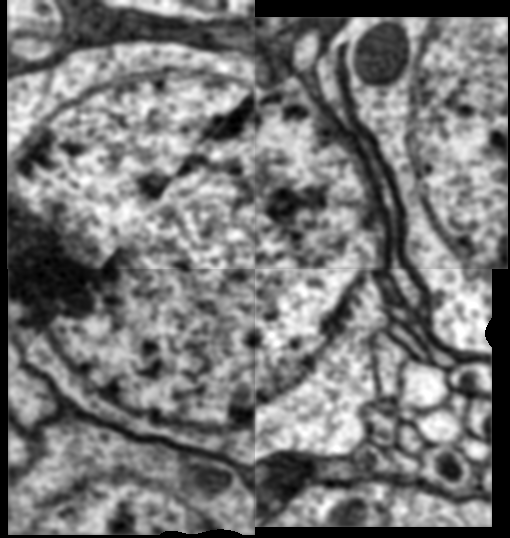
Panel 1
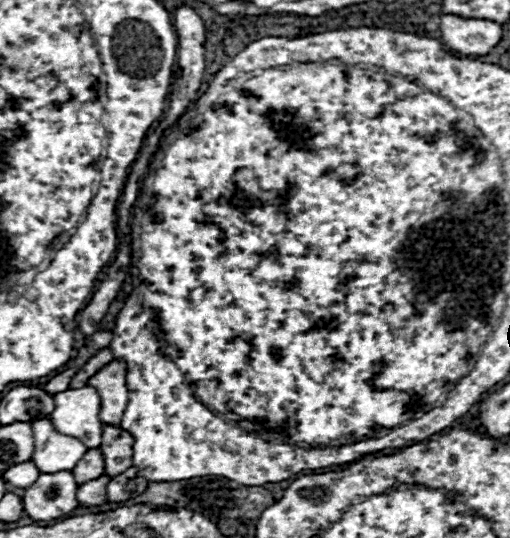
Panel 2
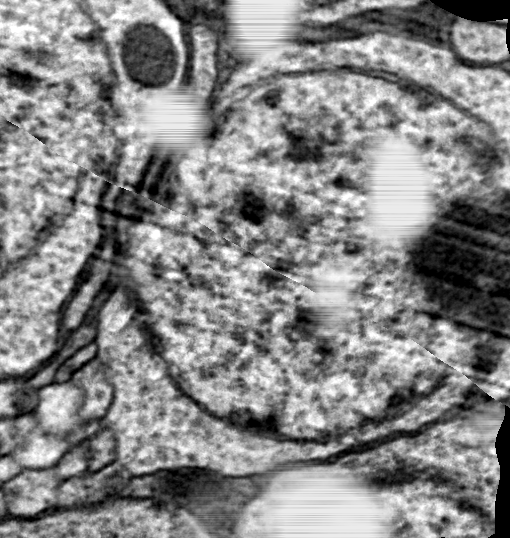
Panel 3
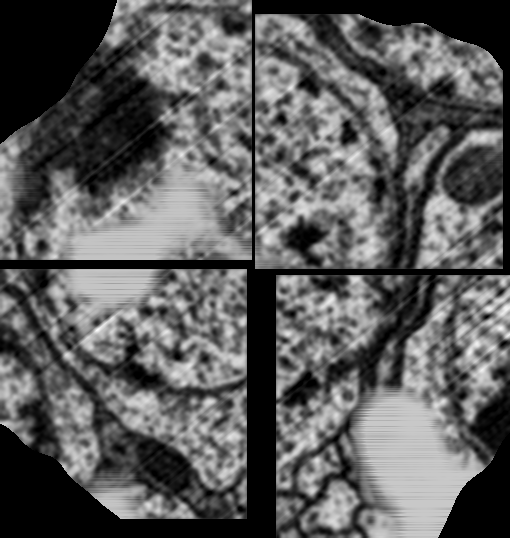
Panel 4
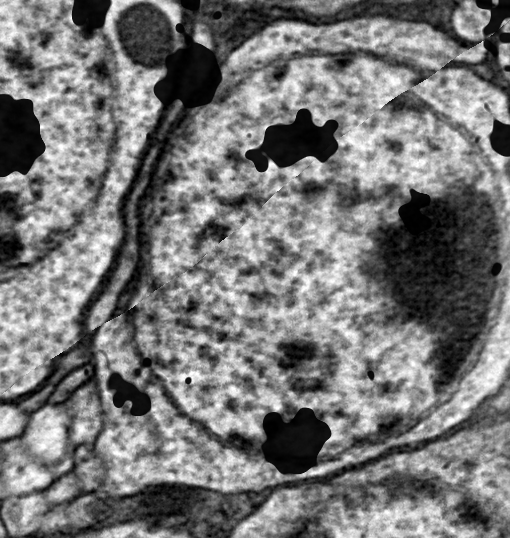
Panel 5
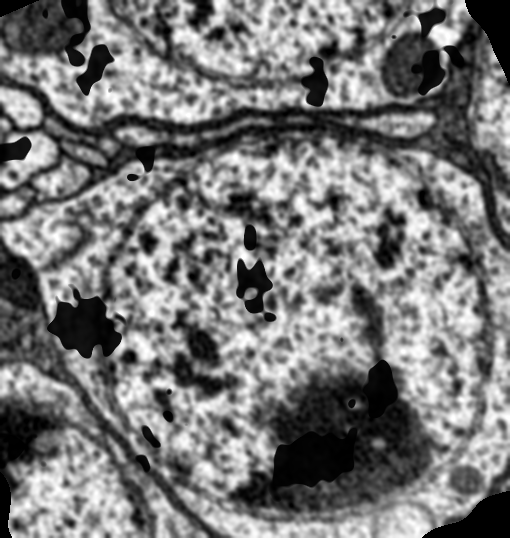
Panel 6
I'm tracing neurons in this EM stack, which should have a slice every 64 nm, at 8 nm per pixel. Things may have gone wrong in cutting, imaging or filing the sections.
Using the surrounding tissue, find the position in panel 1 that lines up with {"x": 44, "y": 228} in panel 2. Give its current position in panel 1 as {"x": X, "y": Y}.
{"x": 474, "y": 233}

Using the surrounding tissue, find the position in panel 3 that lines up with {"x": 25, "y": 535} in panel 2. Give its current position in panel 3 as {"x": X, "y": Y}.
{"x": 12, "y": 527}

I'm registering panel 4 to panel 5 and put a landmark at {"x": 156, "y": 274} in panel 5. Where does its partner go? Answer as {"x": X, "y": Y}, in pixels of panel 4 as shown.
{"x": 356, "y": 353}

